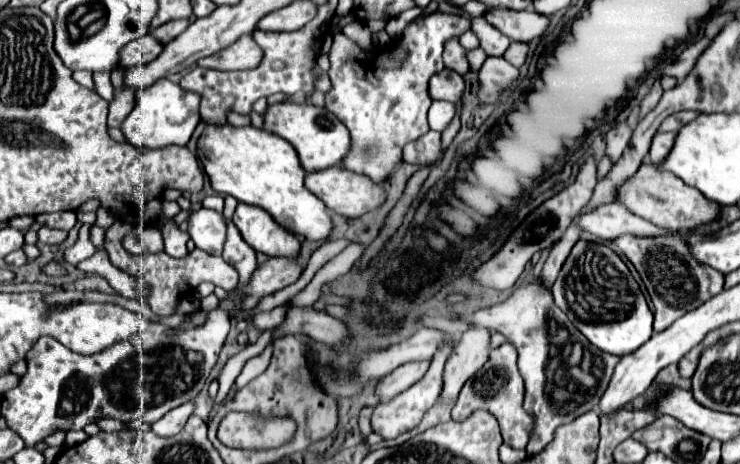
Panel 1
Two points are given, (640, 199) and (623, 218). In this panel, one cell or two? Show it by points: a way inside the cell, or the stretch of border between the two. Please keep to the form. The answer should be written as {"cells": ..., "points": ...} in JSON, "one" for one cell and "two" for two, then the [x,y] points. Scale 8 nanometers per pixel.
{"cells":"two","points":[[617,203],[622,203],[628,210],[649,220],[652,224],[671,231]]}

